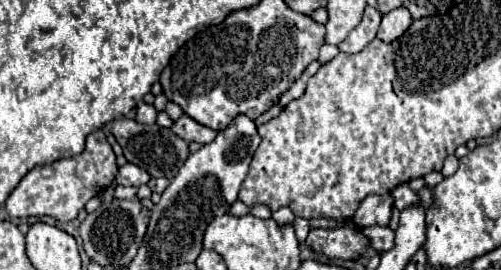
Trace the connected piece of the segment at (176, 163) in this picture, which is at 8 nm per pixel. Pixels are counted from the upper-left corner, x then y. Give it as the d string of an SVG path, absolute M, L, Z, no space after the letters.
M114 119L104 125L104 131L112 133L116 137L116 141L122 145L124 157L130 163L146 169L152 177L172 179L174 173L184 165L184 161L188 157L188 143L184 139L180 139L178 135L174 135L170 129L160 127L156 123L140 125L134 119Z

